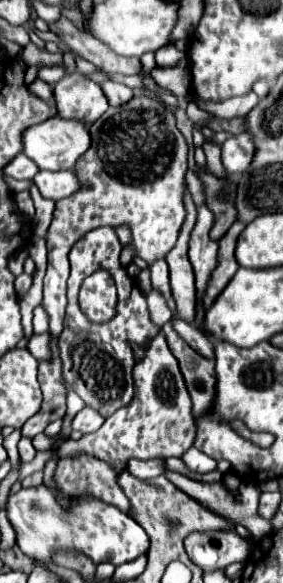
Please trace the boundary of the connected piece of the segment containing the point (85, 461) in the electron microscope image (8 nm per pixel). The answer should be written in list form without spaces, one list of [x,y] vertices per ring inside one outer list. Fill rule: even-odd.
[[[77,453],[73,457],[59,459],[55,481],[67,495],[83,495],[83,491],[91,493],[95,499],[103,503],[111,503],[123,513],[129,509],[129,499],[117,485],[117,471],[109,467],[109,463],[87,455]]]

